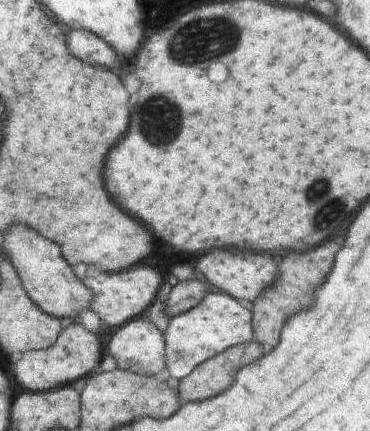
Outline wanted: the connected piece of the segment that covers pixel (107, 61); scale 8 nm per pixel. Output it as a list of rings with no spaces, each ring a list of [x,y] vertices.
[[[71,29],[67,33],[67,43],[71,43],[71,51],[75,51],[75,55],[79,55],[79,59],[83,59],[85,63],[95,63],[95,65],[105,65],[109,69],[117,70],[121,67],[119,63],[119,55],[98,35],[91,31],[83,31],[83,29]]]

